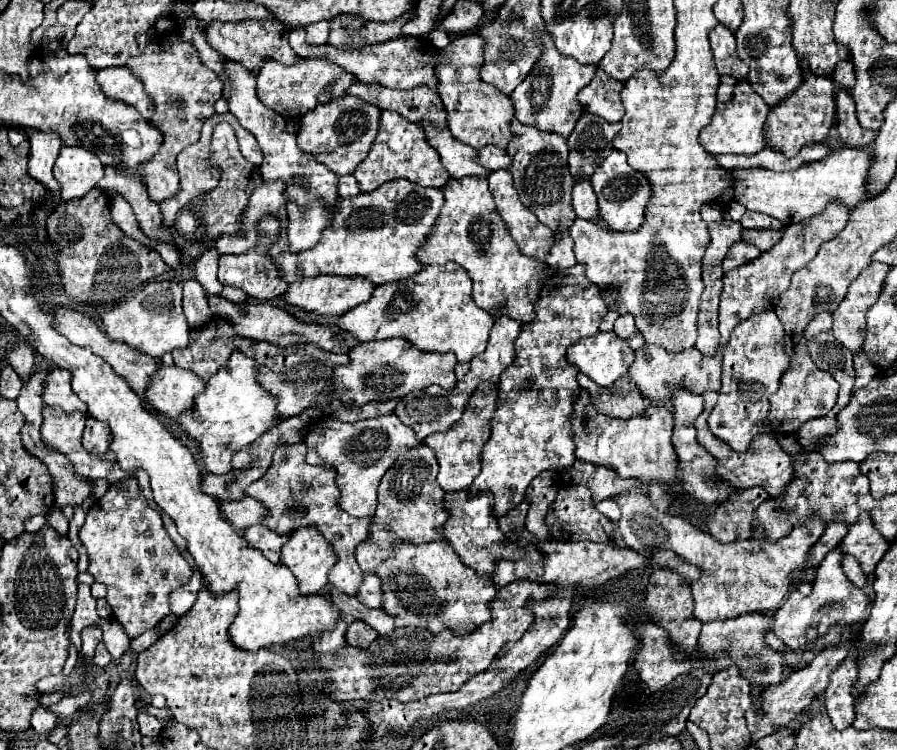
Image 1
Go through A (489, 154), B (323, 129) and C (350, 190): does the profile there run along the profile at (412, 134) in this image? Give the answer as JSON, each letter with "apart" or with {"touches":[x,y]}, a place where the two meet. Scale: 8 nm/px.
{"A":"apart","B":{"touches":[372,142]},"C":{"touches":[357,182]}}

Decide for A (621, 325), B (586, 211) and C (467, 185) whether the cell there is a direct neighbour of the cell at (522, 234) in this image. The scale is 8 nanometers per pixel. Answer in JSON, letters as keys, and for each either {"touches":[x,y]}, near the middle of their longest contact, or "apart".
{"A":"apart","B":"apart","C":{"touches":[508,227]}}

